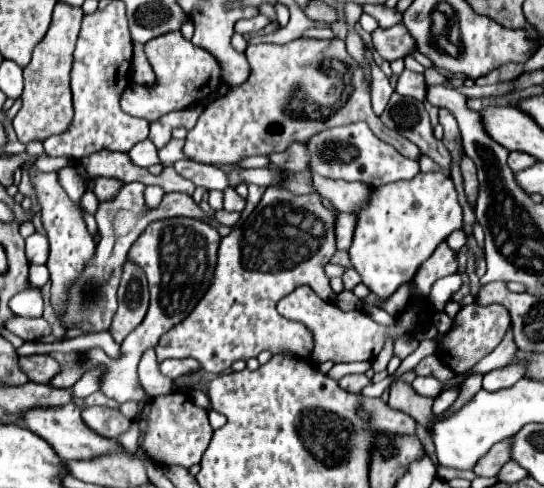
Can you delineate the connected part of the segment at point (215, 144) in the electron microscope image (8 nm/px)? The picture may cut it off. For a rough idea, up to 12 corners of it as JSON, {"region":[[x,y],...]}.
{"region":[[342,39],[248,45],[184,155],[234,165],[374,115]]}

